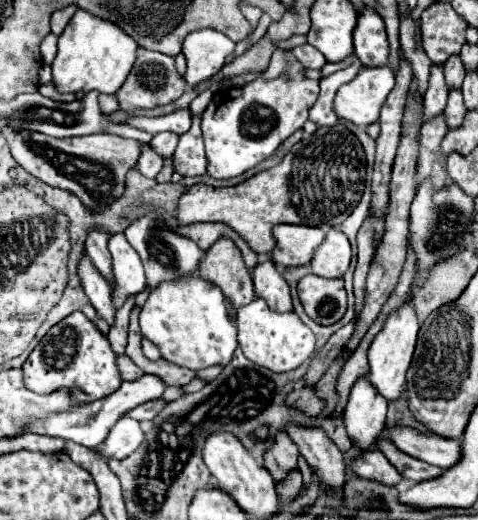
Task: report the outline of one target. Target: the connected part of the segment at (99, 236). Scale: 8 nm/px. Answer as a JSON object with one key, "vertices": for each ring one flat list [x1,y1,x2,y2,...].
{"vertices":[[91,230,89,236,87,236,87,256,89,260,97,266,99,274,105,276,105,280,111,284,111,288,115,286,113,284,113,270,111,270,111,254,107,250,107,240,109,240,109,234,101,232,101,230]]}

